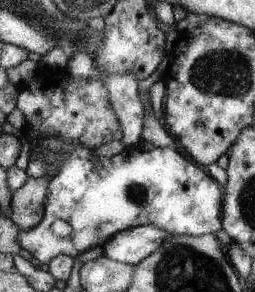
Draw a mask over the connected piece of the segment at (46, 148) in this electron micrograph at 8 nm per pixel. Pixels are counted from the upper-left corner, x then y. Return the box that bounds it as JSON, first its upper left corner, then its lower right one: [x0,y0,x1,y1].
[17,127,221,266]

